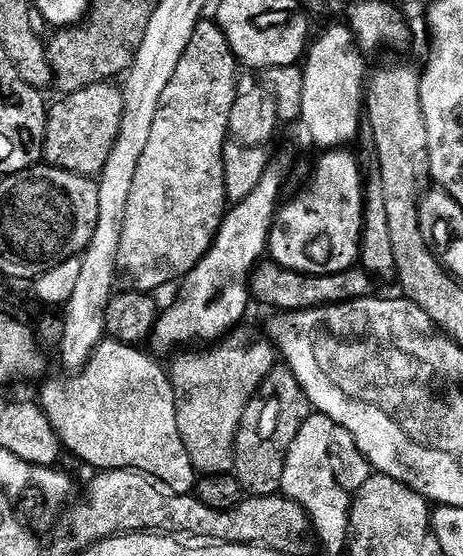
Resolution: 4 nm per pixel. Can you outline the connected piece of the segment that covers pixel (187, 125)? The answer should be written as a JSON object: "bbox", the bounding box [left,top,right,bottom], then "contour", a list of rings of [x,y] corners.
{"bbox":[118,19,240,290],"contour":[[[202,19],[172,79],[160,96],[150,139],[138,161],[125,205],[118,265],[121,270],[129,269],[136,276],[137,290],[151,290],[155,281],[185,278],[215,242],[216,233],[230,205],[223,175],[223,149],[230,137],[230,111],[240,94],[237,70],[238,62],[228,50],[220,26],[213,20]]]}

